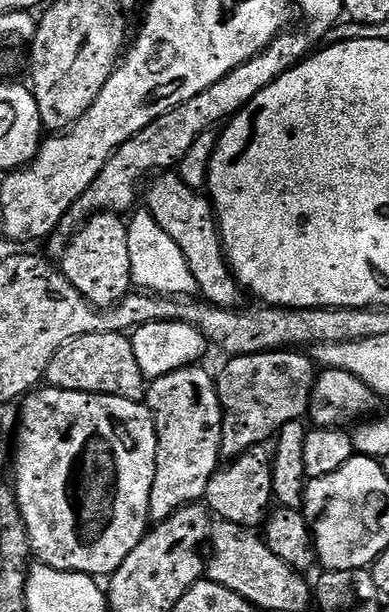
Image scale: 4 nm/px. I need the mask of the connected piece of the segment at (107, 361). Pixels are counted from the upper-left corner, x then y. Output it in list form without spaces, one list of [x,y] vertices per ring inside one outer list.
[[[87,333],[76,337],[56,356],[51,372],[56,373],[55,384],[66,389],[82,389],[87,393],[119,393],[121,395],[139,394],[139,389],[146,385],[144,372],[136,358],[132,339],[128,333]]]

